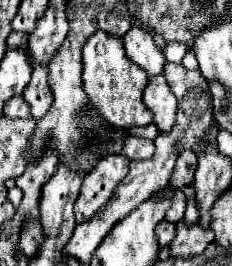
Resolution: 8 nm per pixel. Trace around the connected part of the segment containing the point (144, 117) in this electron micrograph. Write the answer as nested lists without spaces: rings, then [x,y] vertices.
[[[98,30],[86,40],[82,54],[84,54],[84,74],[82,74],[84,90],[88,94],[90,104],[100,112],[100,116],[116,128],[150,124],[152,112],[142,102],[142,92],[148,84],[148,74],[126,58],[126,52],[122,50],[122,38]]]

